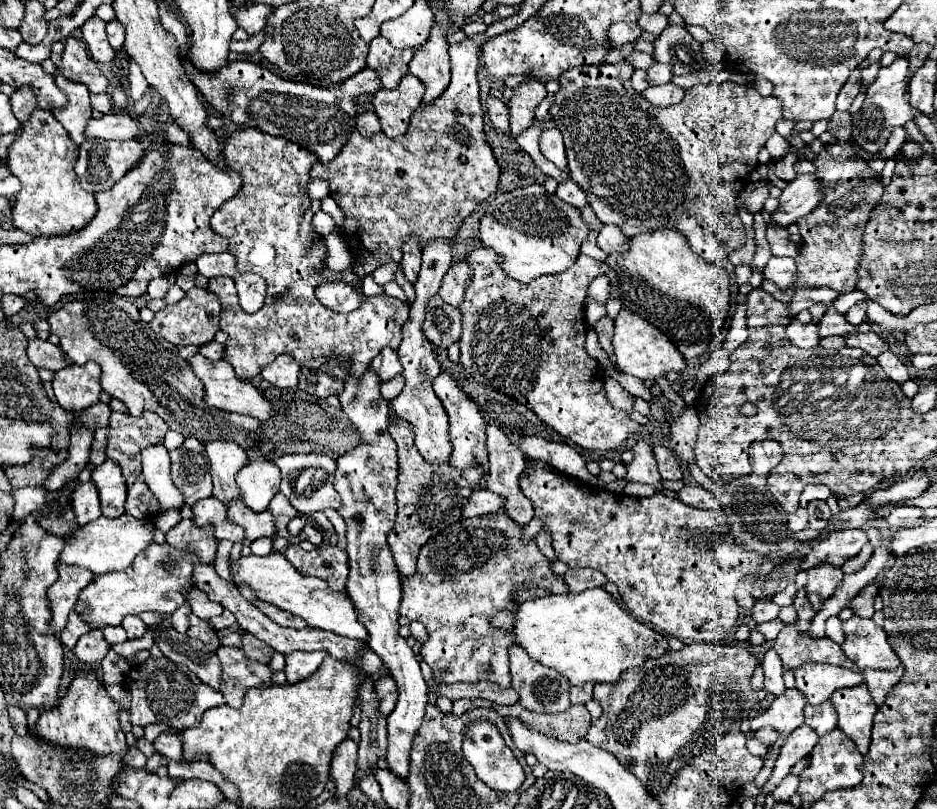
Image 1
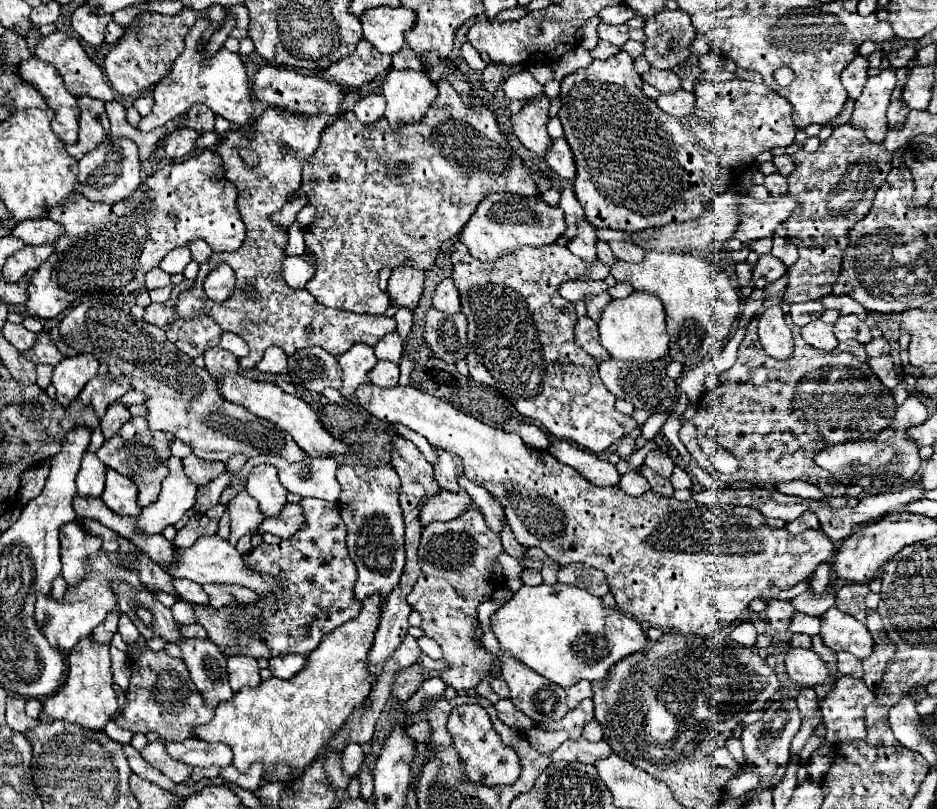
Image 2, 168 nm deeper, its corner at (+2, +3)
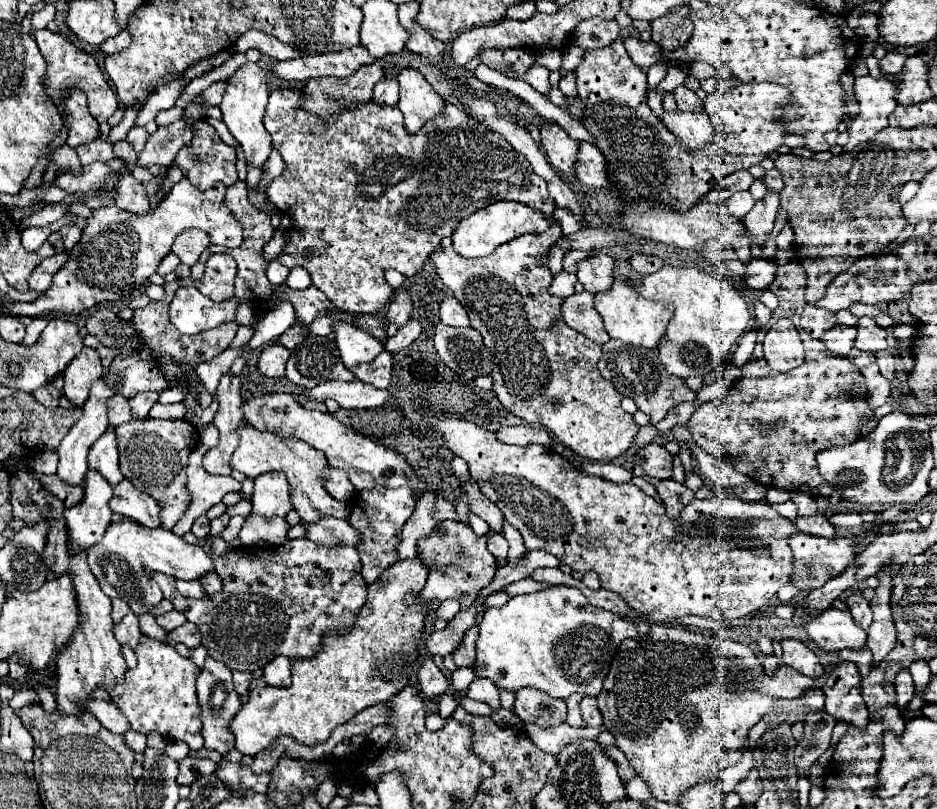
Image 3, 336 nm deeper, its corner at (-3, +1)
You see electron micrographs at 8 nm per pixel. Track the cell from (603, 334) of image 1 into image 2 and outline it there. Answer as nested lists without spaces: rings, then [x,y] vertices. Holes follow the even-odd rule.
[[[600,294],[600,296],[592,296],[588,302],[586,302],[586,308],[588,308],[588,316],[594,318],[598,322],[598,316],[602,314],[602,308],[606,306],[606,302],[610,302],[610,294]]]

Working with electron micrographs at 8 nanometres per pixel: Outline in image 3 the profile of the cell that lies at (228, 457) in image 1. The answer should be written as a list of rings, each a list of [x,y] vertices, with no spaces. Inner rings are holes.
[[[249,514],[245,528],[238,534],[241,544],[244,546],[252,546],[257,540],[265,540],[265,542],[281,546],[287,544],[287,532],[289,532],[289,524],[285,518],[259,518],[255,514]]]

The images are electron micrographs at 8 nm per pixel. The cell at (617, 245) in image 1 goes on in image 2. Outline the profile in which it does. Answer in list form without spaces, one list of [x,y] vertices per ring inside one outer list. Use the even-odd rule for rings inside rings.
[[[608,242],[608,246],[612,248],[614,256],[626,262],[640,262],[644,258],[644,250],[636,244],[630,242]]]

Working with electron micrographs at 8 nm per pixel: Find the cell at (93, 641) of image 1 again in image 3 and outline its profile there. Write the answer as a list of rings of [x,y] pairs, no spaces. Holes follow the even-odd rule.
[[[113,598],[113,604],[111,606],[113,606],[113,620],[115,622],[119,622],[125,614],[131,612],[131,608],[127,606],[127,602],[123,602],[121,598]]]

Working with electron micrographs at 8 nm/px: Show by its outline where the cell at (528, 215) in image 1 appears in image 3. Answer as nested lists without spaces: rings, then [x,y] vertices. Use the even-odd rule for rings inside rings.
[[[493,202],[483,210],[477,210],[459,226],[455,228],[455,234],[451,236],[453,248],[457,254],[465,258],[479,258],[485,254],[491,254],[497,246],[531,232],[545,232],[551,226],[551,220],[547,220],[539,210],[533,210],[521,202]]]

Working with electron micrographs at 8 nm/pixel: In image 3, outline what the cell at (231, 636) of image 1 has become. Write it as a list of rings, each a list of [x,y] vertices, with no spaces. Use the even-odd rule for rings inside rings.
[[[297,538],[287,546],[261,550],[255,550],[255,546],[239,546],[223,558],[215,558],[215,572],[223,580],[221,592],[205,594],[199,600],[183,598],[175,588],[175,577],[167,574],[151,576],[161,586],[163,596],[173,604],[173,608],[199,626],[201,644],[209,650],[209,656],[223,662],[229,670],[263,670],[265,664],[277,656],[311,658],[321,650],[321,638],[329,632],[329,628],[343,632],[355,622],[357,612],[367,602],[367,584],[361,576],[361,558],[353,546],[325,548],[307,538]]]

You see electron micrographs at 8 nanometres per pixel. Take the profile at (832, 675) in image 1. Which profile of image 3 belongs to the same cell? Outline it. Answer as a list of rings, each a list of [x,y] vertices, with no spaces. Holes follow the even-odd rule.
[[[795,638],[781,640],[781,650],[783,650],[785,666],[795,668],[803,676],[817,678],[823,674],[823,666],[821,666],[817,654],[813,650],[809,650],[801,640],[795,640]]]

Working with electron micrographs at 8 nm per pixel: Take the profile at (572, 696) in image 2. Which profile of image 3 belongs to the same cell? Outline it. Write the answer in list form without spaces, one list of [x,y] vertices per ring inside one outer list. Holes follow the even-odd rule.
[[[573,694],[571,698],[567,698],[567,718],[565,722],[573,728],[583,728],[583,718],[581,718],[581,710],[579,710],[579,702],[581,702],[581,694]]]

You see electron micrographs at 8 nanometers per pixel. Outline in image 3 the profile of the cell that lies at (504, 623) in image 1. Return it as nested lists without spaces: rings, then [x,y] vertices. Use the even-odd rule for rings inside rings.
[[[523,688],[515,694],[513,712],[525,724],[537,724],[541,728],[551,728],[565,722],[567,704],[565,700],[555,700],[535,688]]]

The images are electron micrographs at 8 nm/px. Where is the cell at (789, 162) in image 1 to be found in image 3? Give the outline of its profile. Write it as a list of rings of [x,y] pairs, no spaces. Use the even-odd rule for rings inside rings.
[[[767,194],[743,218],[747,232],[753,236],[751,238],[751,244],[753,246],[759,246],[759,248],[765,246],[765,236],[773,230],[777,210],[779,210],[779,194]]]

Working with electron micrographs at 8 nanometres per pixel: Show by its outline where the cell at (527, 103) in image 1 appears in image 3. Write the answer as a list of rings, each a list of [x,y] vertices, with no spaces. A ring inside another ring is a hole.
[[[557,124],[545,126],[541,130],[541,140],[543,140],[545,156],[551,162],[551,166],[557,172],[575,178],[575,162],[577,162],[577,154],[579,154],[579,142],[571,140],[569,134]]]

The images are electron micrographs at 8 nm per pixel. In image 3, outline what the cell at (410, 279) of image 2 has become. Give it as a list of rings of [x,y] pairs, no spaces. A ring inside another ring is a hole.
[[[399,290],[397,292],[397,300],[393,304],[389,304],[385,322],[391,322],[397,328],[401,328],[409,318],[411,318],[411,298],[409,298],[407,292]]]

